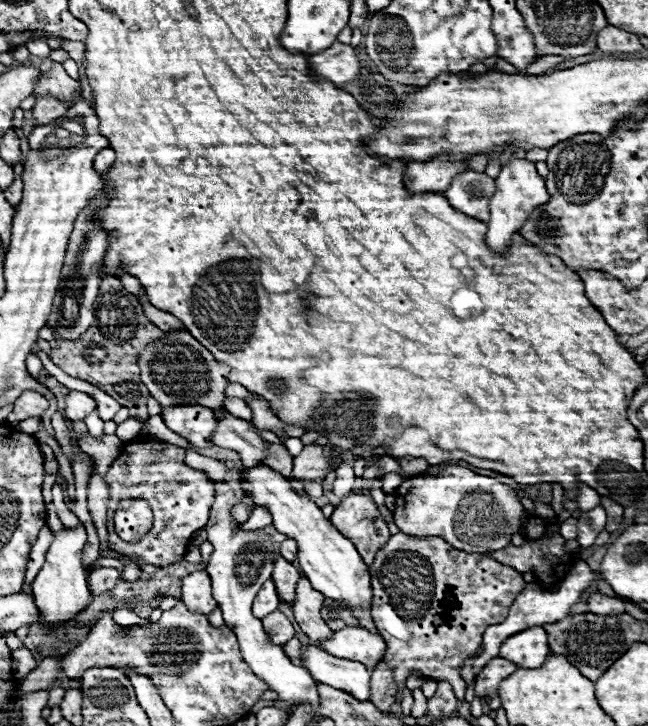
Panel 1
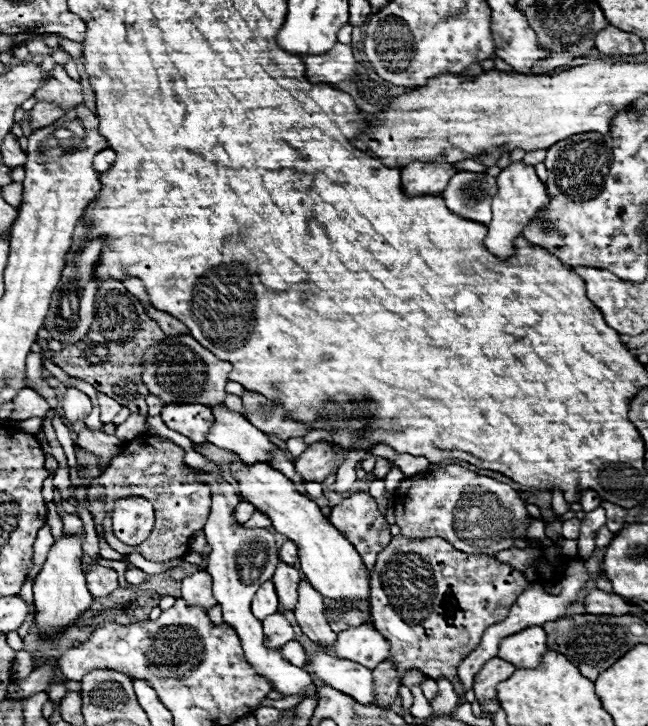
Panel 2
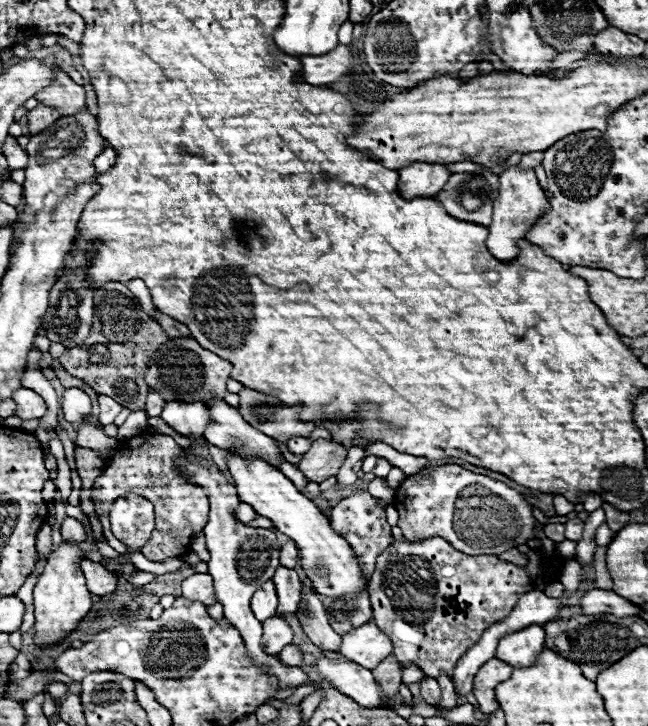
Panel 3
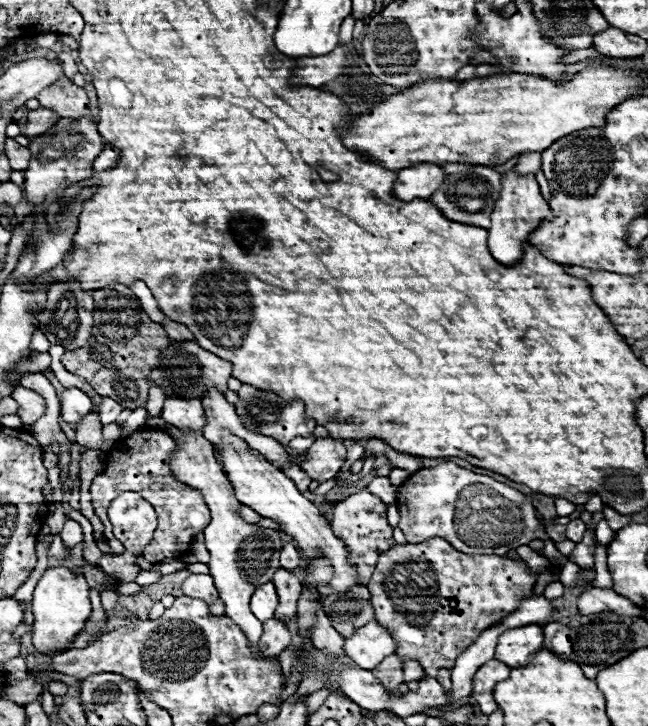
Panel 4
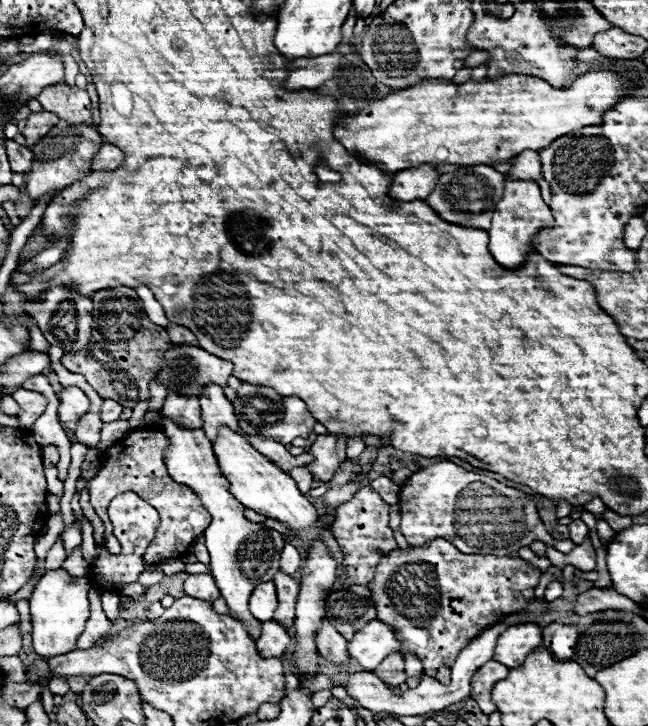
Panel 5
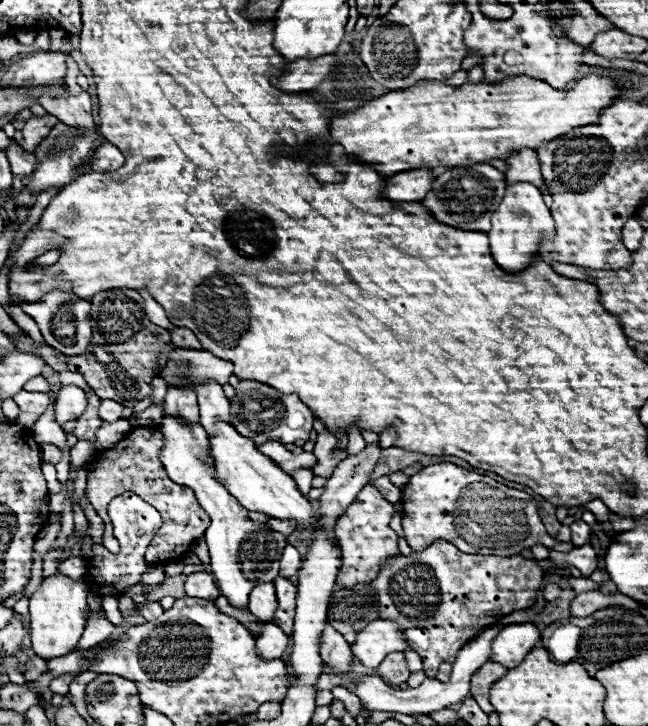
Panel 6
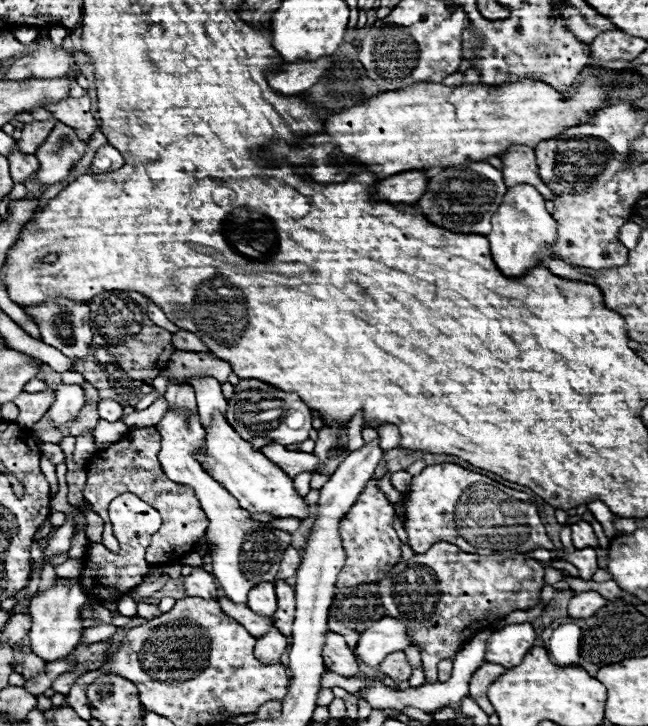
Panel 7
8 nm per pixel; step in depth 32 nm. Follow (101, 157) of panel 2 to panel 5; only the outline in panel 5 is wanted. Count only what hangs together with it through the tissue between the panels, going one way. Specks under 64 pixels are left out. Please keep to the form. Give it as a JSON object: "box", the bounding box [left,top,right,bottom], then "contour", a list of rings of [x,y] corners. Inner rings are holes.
{"box":[92,144,124,172],"contour":[[[102,144],[96,158],[92,160],[92,170],[96,172],[104,172],[104,170],[116,170],[120,166],[120,162],[124,160],[122,152],[112,146],[112,144]]]}

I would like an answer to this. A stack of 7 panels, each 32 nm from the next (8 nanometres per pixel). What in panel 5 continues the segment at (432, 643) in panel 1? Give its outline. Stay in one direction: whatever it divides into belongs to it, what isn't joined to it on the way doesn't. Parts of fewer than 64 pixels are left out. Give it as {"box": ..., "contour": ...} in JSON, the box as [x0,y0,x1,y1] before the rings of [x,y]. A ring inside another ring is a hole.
{"box":[368,538,540,676],"contour":[[[436,538],[422,548],[408,548],[408,552],[394,550],[384,556],[378,564],[374,580],[368,584],[372,598],[378,610],[378,620],[388,622],[396,628],[398,638],[402,640],[402,654],[412,652],[420,660],[426,676],[434,676],[442,664],[452,666],[458,652],[472,642],[482,630],[500,622],[504,616],[522,610],[532,602],[534,588],[540,582],[540,570],[520,556],[480,556],[480,554],[462,554],[456,546],[444,538]]]}

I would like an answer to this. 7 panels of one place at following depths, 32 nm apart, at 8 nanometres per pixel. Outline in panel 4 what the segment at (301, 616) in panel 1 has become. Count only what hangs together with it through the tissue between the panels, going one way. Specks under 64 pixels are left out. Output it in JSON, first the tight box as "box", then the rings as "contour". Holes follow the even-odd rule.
{"box":[312,612,344,658],"contour":[[[324,612],[318,614],[318,622],[312,628],[312,642],[326,656],[344,658],[344,638],[330,626],[330,618]]]}

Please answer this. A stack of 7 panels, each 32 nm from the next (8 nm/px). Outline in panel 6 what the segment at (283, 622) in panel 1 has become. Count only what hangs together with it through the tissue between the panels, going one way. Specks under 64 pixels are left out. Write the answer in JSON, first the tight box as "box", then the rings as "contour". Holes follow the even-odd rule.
{"box":[256,622,290,660],"contour":[[[268,622],[266,630],[256,638],[256,654],[264,660],[282,658],[288,644],[290,644],[290,636],[286,636],[276,624]]]}

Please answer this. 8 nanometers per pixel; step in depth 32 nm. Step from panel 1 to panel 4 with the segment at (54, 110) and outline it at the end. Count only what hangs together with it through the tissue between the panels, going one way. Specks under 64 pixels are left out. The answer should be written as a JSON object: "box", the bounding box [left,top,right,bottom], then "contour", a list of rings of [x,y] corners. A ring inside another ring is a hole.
{"box":[24,108,60,142],"contour":[[[48,108],[30,110],[28,112],[28,124],[24,128],[24,136],[28,138],[28,142],[32,142],[32,138],[36,138],[36,134],[44,134],[44,130],[50,130],[58,120],[60,120],[58,114],[48,110]]]}

